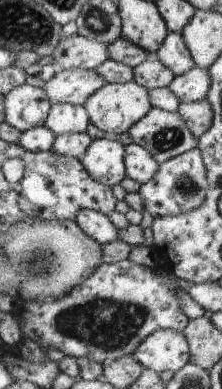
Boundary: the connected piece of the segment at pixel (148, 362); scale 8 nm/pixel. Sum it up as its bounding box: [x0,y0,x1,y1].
[134,329,190,373]

